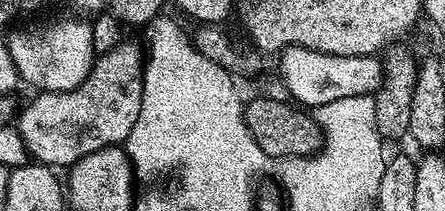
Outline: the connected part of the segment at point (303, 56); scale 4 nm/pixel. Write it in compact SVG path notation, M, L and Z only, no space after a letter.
M287 46L280 51L278 61L280 61L278 78L284 82L289 95L304 108L334 104L334 100L342 100L346 96L375 95L384 82L384 67L381 59L371 54L334 56L301 46Z

